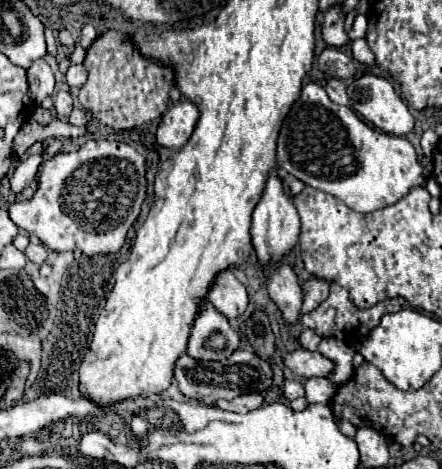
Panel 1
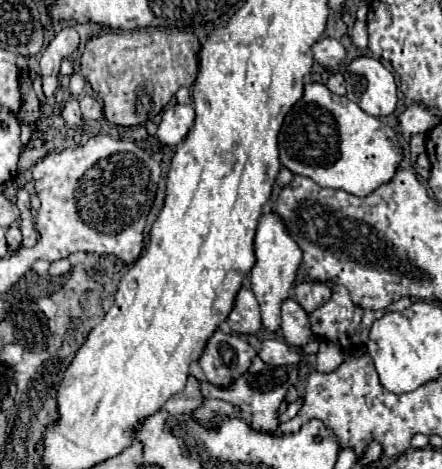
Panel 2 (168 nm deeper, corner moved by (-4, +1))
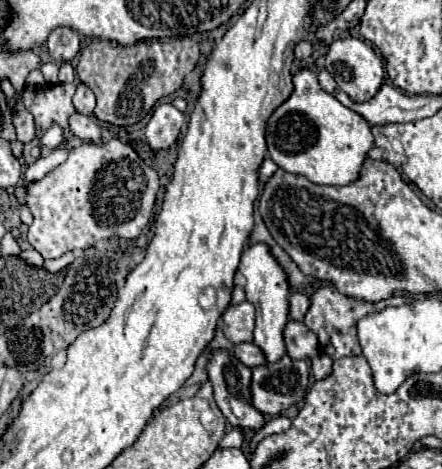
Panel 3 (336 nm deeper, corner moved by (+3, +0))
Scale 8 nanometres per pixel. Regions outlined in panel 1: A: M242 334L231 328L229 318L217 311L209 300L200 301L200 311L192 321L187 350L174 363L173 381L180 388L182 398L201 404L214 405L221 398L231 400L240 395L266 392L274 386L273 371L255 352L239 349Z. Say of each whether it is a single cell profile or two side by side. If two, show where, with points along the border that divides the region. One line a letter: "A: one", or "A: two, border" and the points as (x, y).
A: two, border (238, 349), (228, 357), (213, 360), (196, 359), (186, 353)

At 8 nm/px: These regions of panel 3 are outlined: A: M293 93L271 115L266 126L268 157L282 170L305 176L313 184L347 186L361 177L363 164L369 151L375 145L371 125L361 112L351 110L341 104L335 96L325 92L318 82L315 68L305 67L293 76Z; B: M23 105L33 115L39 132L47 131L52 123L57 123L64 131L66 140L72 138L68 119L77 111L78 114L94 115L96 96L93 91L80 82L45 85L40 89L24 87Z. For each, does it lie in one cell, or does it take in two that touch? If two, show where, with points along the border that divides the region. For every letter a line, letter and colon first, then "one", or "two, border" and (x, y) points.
A: one
B: two, border (77, 82), (71, 98), (72, 106), (75, 110)

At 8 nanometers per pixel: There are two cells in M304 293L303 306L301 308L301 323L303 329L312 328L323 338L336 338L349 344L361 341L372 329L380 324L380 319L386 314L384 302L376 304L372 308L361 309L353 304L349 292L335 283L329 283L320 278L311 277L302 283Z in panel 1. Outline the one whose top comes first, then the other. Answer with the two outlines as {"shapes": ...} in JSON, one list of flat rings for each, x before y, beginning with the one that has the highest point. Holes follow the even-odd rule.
{"shapes":[[[311,277,302,283,304,293,303,306,301,314,312,312,322,301,326,300,329,296,330,283,320,278]],[[330,283,329,296,322,301,312,312,301,314,301,323,303,329,312,328,323,338,336,338,344,340,349,344,356,344,361,341,372,329,380,324,380,319,386,314,386,305,384,302,376,304,372,308,361,309,353,304,349,292,345,288,335,283]]]}

